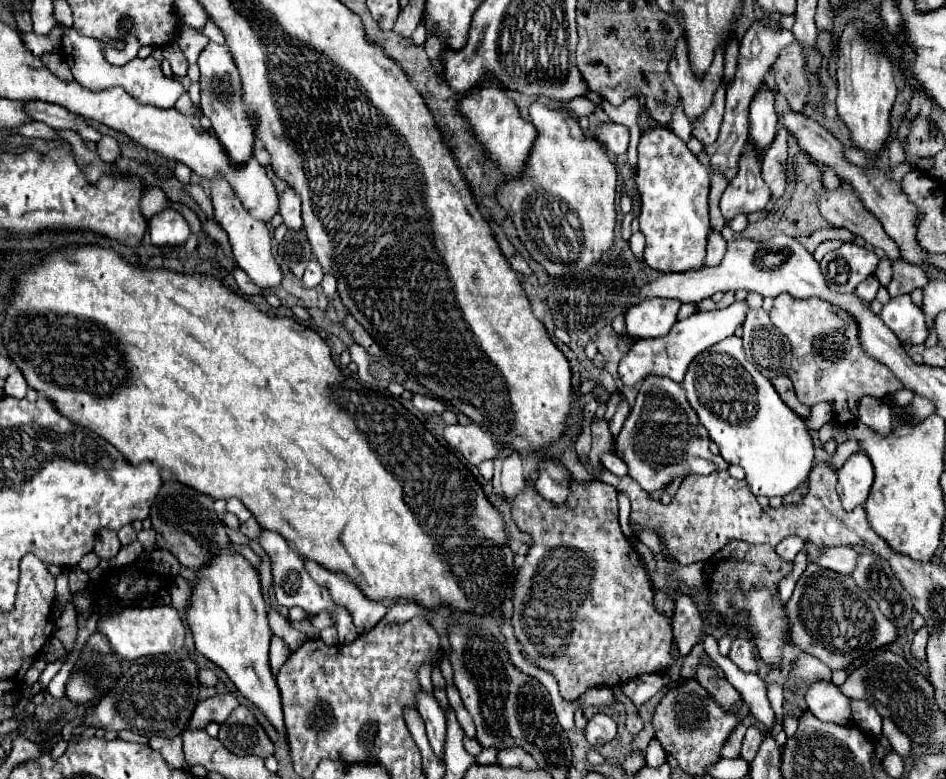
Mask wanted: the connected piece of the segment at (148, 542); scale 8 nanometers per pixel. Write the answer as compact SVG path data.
M153 529L140 531L137 534L137 540L143 544L145 552L152 552L158 548L156 546L156 532Z

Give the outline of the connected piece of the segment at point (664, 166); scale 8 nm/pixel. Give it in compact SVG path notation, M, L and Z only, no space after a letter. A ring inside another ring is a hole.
M656 125L648 127L638 145L638 163L636 163L636 183L642 197L640 213L640 231L646 235L644 261L646 265L660 271L688 271L704 265L706 257L706 237L710 231L708 217L708 191L710 191L710 171L704 169L698 157L686 147L686 143L674 135L674 131Z

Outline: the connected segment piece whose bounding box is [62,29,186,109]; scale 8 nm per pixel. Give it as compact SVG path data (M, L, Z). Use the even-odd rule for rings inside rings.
M66 29L66 33L62 35L62 57L68 63L74 79L84 85L90 91L102 91L102 89L110 89L110 87L122 87L126 93L130 93L138 103L142 105L154 105L158 109L170 109L174 107L174 103L178 101L180 95L186 93L184 85L178 79L170 79L164 77L162 69L160 69L160 61L148 57L148 59L134 59L122 67L114 67L104 59L102 47L104 43L100 43L100 39L92 39L92 37L84 37L80 33L76 33L74 29Z

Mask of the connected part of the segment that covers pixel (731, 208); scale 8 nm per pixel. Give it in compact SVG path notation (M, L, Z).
M748 141L746 151L738 161L738 173L728 183L722 199L720 211L726 221L740 213L762 211L770 201L770 191L762 181L762 159L752 141Z

